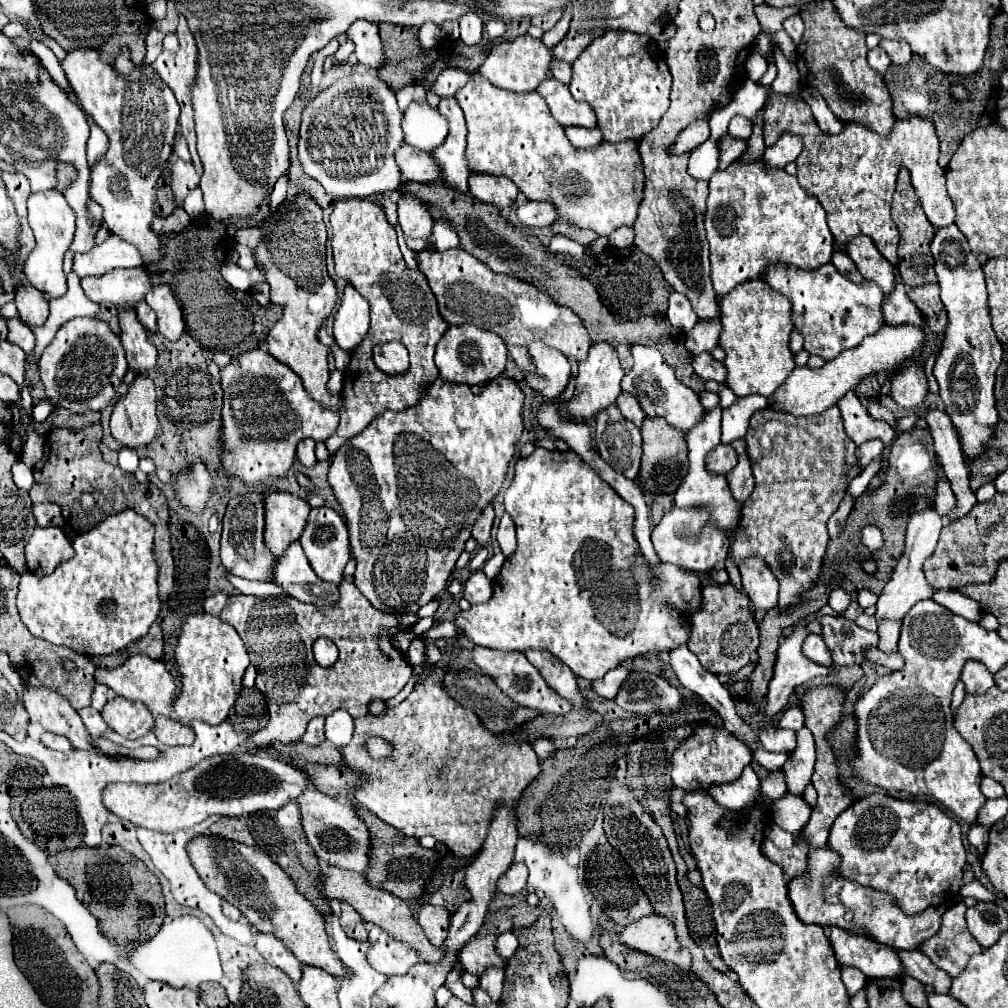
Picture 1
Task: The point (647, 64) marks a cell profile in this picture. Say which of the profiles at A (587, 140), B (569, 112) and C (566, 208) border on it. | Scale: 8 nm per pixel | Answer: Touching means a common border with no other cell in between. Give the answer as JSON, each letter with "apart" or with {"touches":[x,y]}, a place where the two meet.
{"A":{"touches":[601,133]},"B":{"touches":[584,101]},"C":{"touches":[618,141]}}

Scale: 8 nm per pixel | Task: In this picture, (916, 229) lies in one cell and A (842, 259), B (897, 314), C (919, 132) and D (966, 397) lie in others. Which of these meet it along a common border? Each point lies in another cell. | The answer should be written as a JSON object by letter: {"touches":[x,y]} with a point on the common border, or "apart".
{"A":"apart","B":{"touches":[902,280]},"C":{"touches":[919,204]},"D":{"touches":[933,257]}}

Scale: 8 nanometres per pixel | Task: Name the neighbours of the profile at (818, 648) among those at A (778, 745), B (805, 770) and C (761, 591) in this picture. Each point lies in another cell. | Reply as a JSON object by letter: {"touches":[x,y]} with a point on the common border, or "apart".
{"A":"apart","B":"apart","C":"apart"}

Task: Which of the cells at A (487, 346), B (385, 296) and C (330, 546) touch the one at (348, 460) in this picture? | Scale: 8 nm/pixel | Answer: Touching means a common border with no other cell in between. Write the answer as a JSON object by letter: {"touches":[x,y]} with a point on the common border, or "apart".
{"A":{"touches":[457,382]},"B":{"touches":[385,411]},"C":{"touches":[348,536]}}

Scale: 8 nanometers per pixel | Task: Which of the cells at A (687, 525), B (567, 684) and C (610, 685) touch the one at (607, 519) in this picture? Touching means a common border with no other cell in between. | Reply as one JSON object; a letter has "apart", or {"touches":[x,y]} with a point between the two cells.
{"A":{"touches":[680,567]},"B":{"touches":[554,657]},"C":{"touches":[605,673]}}

